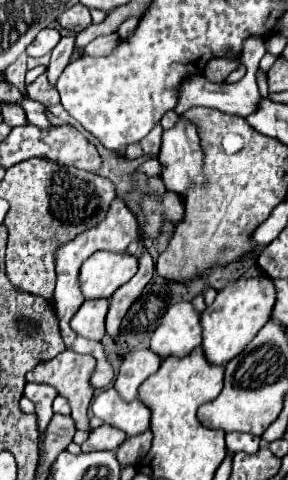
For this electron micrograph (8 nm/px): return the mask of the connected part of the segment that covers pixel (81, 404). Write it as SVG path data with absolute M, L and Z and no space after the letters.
M62 352L58 354L56 358L48 360L48 362L42 362L38 364L32 372L26 374L26 380L28 382L42 382L42 384L50 384L58 390L60 396L64 396L70 406L72 406L72 420L76 424L76 430L86 430L90 432L90 418L88 418L88 406L92 402L92 396L94 396L94 390L88 382L90 374L94 370L94 358L92 356L86 356L86 354L72 354L72 352Z

